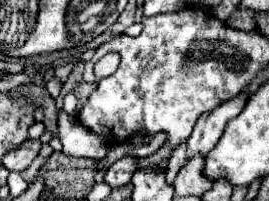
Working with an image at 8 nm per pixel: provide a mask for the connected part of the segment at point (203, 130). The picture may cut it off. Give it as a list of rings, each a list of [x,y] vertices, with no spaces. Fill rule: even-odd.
[[[246,90],[236,96],[234,100],[228,100],[226,104],[218,106],[214,112],[206,112],[198,118],[192,136],[186,140],[188,152],[186,152],[186,162],[192,160],[194,156],[206,156],[216,142],[220,140],[228,120],[232,120],[234,116],[238,116],[246,104]]]

